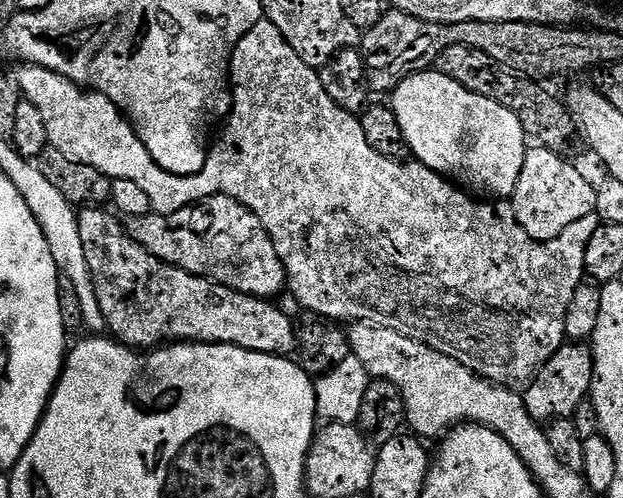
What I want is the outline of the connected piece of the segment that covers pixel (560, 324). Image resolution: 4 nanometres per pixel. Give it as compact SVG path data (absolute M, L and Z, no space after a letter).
M264 17L256 25L252 25L252 29L248 29L248 33L244 33L244 37L238 39L230 52L228 83L232 88L232 98L230 113L224 119L226 128L223 129L222 136L218 140L217 138L213 140L212 146L206 152L204 169L200 169L200 173L195 175L173 175L160 169L160 165L152 161L152 153L144 149L144 141L140 141L134 127L118 107L112 105L112 101L108 101L108 97L104 97L98 91L79 87L77 83L69 83L60 73L49 71L40 65L27 63L19 68L16 74L23 100L36 105L36 109L41 113L44 125L48 128L49 146L64 153L68 161L80 161L80 165L92 165L92 169L100 169L100 173L104 173L109 179L133 181L148 196L153 214L171 215L190 203L198 202L199 199L221 194L232 197L236 202L243 203L249 211L256 213L256 217L260 217L260 225L268 229L268 237L272 237L272 245L276 245L276 253L286 270L288 291L295 295L300 307L307 312L323 315L325 319L335 321L346 319L345 321L361 321L375 323L381 327L391 327L396 329L396 333L404 333L404 337L412 337L460 361L460 365L464 365L469 371L476 372L482 379L490 383L500 383L511 389L529 383L539 369L562 348L562 344L567 342L564 317L568 313L572 293L576 293L576 289L582 284L586 275L584 253L588 251L588 241L592 241L592 233L596 233L596 229L600 226L597 214L580 217L580 221L568 225L568 229L564 229L560 237L541 243L528 237L528 233L524 233L524 229L516 221L513 202L483 201L467 193L461 186L455 185L446 176L437 175L423 163L417 161L406 163L407 161L401 158L382 156L369 145L364 129L361 128L359 116L353 111L346 111L339 103L332 101L328 93L324 93L324 85L320 81L318 71L294 52L292 45L288 45L284 33L280 33L280 29L276 29L276 25L272 25L270 19Z

